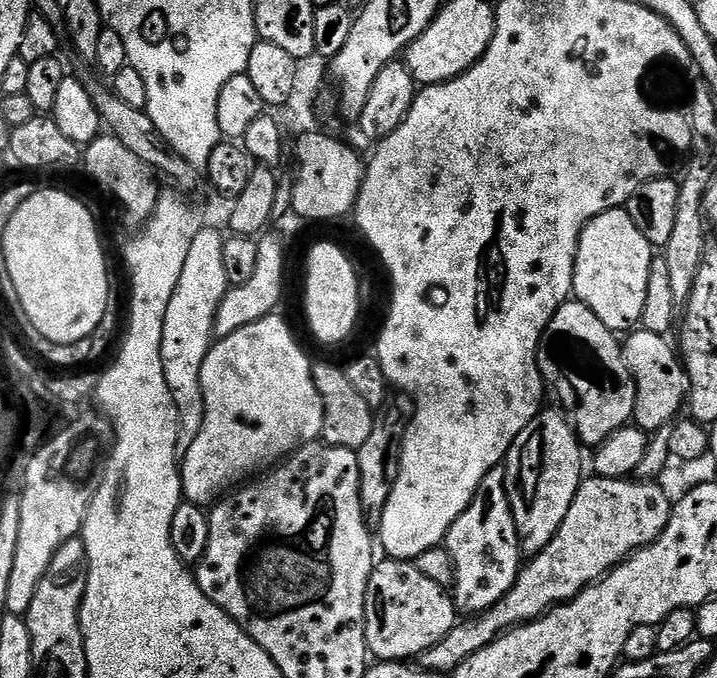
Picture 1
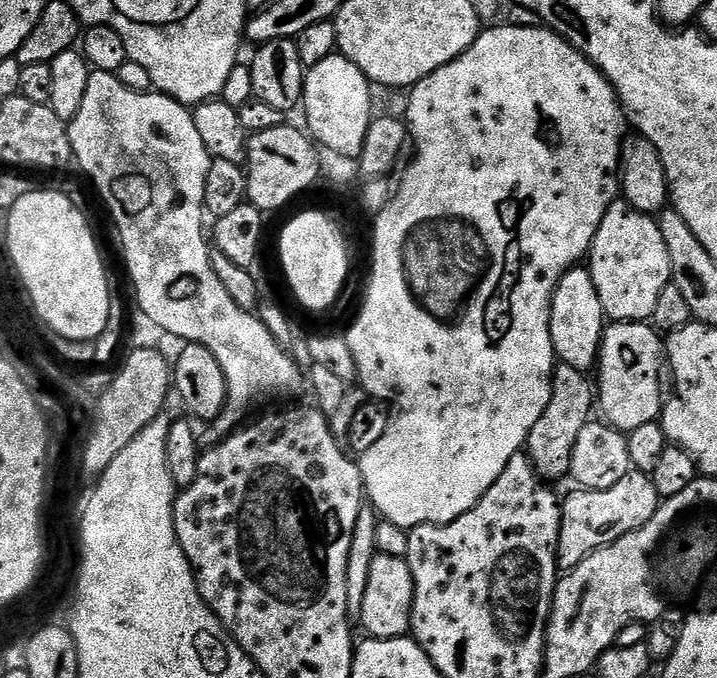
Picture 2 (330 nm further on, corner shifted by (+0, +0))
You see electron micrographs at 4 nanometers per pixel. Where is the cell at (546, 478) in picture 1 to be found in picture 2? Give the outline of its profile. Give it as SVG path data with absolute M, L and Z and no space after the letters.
M568 364L557 365L552 375L550 404L546 406L546 410L528 435L527 455L539 475L550 482L556 482L556 479L571 471L574 444L578 434L590 422L590 412L592 408L594 410L596 394L593 383L591 386L588 378L585 373Z

